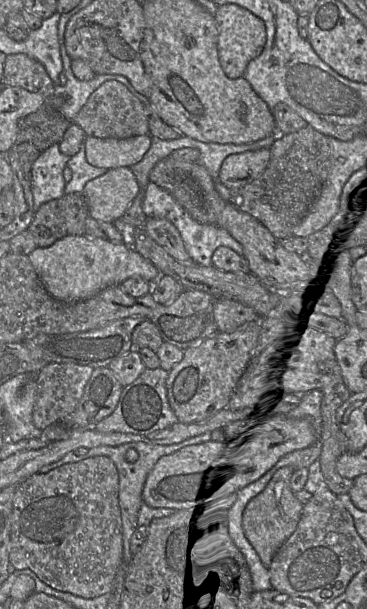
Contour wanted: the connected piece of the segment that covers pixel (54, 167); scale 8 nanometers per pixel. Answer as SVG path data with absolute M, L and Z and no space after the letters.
M59 144L45 150L33 163L31 185L34 213L41 205L65 195L63 171L70 157L63 154Z

